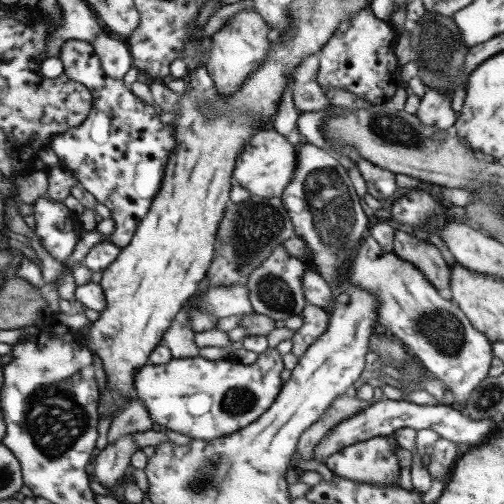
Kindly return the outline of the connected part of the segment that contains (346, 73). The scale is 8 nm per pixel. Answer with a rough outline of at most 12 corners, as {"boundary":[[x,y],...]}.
{"boundary":[[371,3],[318,52],[322,92],[390,105],[402,73],[396,29]]}

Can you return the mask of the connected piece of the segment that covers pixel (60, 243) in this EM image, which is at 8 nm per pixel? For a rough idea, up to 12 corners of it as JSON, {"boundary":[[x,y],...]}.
{"boundary":[[42,195],[30,223],[43,247],[67,261],[84,232],[64,201]]}

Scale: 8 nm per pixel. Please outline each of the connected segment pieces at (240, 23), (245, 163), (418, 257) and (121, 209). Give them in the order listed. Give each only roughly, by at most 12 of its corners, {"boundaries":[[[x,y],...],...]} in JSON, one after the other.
{"boundaries":[[[250,9],[210,36],[204,67],[228,98],[260,68],[273,31]],[[274,129],[254,133],[232,185],[281,198],[297,149]],[[396,228],[393,254],[416,266],[438,290],[450,290],[440,250]],[[66,40],[63,74],[92,91],[49,148],[108,207],[124,249],[178,145],[153,106]]]}

